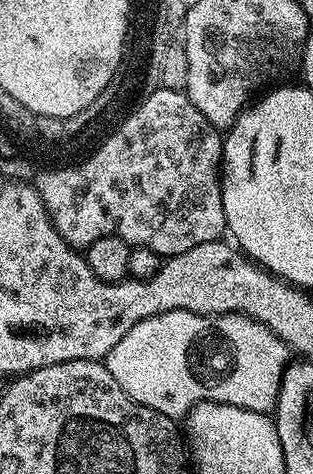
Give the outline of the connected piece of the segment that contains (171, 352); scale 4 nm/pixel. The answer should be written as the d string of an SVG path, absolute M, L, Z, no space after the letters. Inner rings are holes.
M169 311L163 315L153 315L147 319L142 319L136 325L132 325L132 329L128 329L128 333L124 333L124 337L120 337L120 341L116 341L116 345L106 356L104 362L107 369L112 373L112 377L116 377L120 389L124 389L124 393L133 403L139 403L156 413L167 415L168 418L178 421L189 416L190 410L197 403L223 403L224 405L236 405L240 409L248 409L249 411L273 412L278 400L279 381L282 372L288 365L286 355L288 356L286 343L280 341L280 337L273 335L264 324L249 319L247 315L197 315L187 311Z

